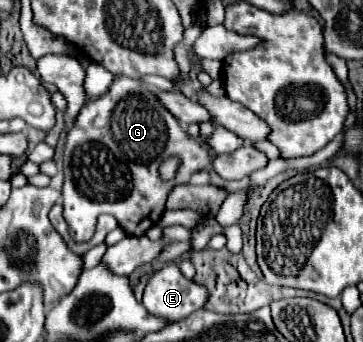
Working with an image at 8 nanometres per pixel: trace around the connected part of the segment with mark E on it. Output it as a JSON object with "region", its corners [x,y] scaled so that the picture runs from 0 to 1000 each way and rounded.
{"region":[[[463,775],[419,804],[397,845],[397,898],[413,921],[485,944],[556,904],[573,880],[573,845],[512,816],[485,775]]]}

